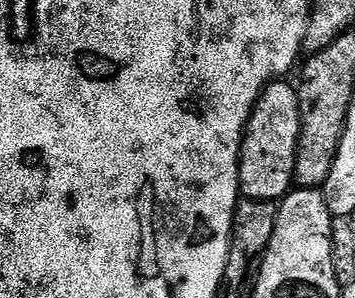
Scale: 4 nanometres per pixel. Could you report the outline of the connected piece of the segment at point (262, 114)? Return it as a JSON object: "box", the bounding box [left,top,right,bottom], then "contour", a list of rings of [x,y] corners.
{"box":[239,80,303,203],"contour":[[[287,80],[270,82],[255,101],[247,126],[243,129],[243,143],[239,149],[239,193],[244,199],[252,198],[258,202],[278,203],[293,189],[295,157],[299,147],[299,133],[303,125],[299,111],[299,91],[292,83],[291,86],[289,83],[290,81]]]}

